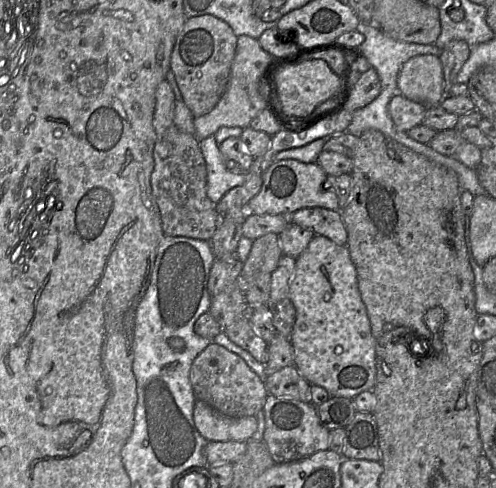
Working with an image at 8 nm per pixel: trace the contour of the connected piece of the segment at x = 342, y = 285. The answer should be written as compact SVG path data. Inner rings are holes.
M315 235L309 242L307 248L296 259L294 275L290 282L290 299L296 309L296 320L289 340L293 347L294 365L303 378L311 385L323 387L330 397L353 399L363 391L372 390L375 384L375 343L371 333L367 310L358 289L356 268L350 257L347 245L338 245L327 237Z

